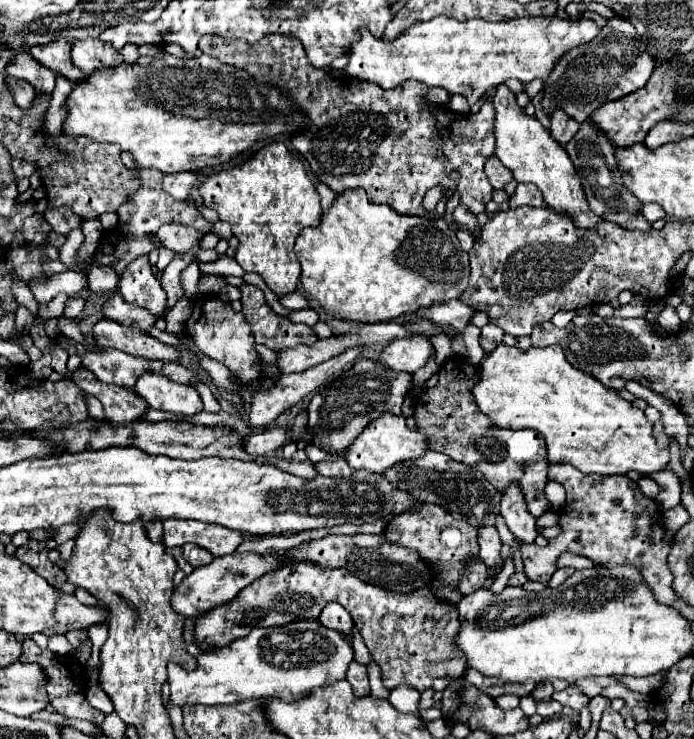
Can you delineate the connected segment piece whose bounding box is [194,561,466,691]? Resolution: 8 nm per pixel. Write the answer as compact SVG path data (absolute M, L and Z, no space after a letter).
M310 561L286 565L256 579L232 601L198 617L194 635L210 647L228 645L230 641L246 637L254 627L280 627L292 621L318 619L324 605L330 601L340 603L352 615L372 659L380 665L384 687L394 689L400 683L408 683L424 691L430 689L432 681L438 677L456 679L464 675L466 657L456 649L456 635L460 631L456 605L438 601L428 589L406 595L376 589L364 585L364 581L344 567L326 569Z

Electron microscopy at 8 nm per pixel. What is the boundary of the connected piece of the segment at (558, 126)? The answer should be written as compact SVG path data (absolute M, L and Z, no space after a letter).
M560 111L556 113L556 117L550 119L550 123L552 123L550 125L550 135L560 145L566 145L578 133L578 129L580 129L580 123L564 117L564 113L560 113Z

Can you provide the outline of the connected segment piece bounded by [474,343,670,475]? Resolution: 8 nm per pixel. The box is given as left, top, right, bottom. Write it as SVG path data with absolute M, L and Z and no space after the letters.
M500 343L492 353L488 353L482 361L480 361L480 373L482 373L482 379L478 381L478 385L474 387L474 399L480 407L480 411L484 415L488 415L498 427L502 429L534 429L534 431L540 431L542 437L546 439L546 449L548 449L548 459L550 463L568 463L568 465L574 465L576 469L580 469L582 473L598 473L598 475L626 475L628 471L636 471L640 475L652 475L656 471L664 471L668 461L670 461L670 451L668 449L660 449L658 443L656 443L656 437L654 437L654 423L650 423L644 415L642 409L634 407L632 403L624 401L618 391L614 389L608 389L604 387L596 377L588 375L588 373L582 373L580 369L574 369L566 357L564 357L564 351L560 349L560 345L554 345L554 347L530 347L526 353L522 353L520 349L516 347L506 347L504 343Z

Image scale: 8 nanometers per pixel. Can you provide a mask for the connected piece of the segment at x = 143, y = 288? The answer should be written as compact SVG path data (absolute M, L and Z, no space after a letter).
M138 257L128 265L128 269L124 269L118 291L126 301L132 301L152 313L162 313L166 309L166 291L152 273L148 257Z

